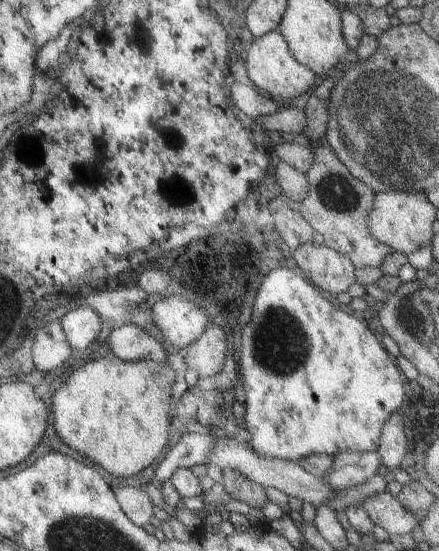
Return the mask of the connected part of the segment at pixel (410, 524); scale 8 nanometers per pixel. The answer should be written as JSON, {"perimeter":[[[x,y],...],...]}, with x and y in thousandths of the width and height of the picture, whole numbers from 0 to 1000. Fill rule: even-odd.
{"perimeter":[[[866,893],[845,897],[834,902],[831,909],[822,915],[834,935],[843,938],[843,946],[852,953],[861,953],[888,971],[923,971],[936,969],[957,953],[957,938],[943,929],[918,922],[911,917],[909,906],[895,902],[884,893]]]}

